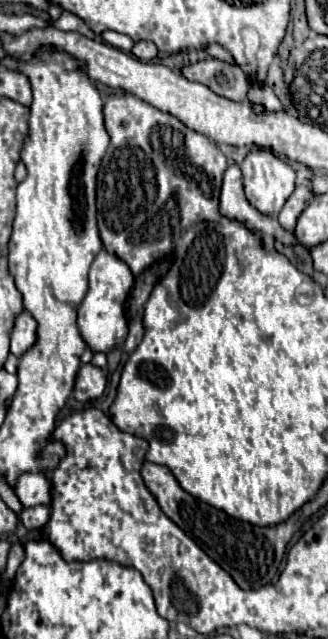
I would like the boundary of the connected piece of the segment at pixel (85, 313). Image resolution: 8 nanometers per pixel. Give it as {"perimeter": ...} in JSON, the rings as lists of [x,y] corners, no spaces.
{"perimeter":[[[102,250],[92,266],[90,266],[90,286],[88,294],[84,296],[84,302],[78,308],[78,326],[80,326],[80,336],[84,338],[86,346],[92,352],[112,352],[116,348],[122,348],[124,338],[128,336],[128,318],[126,318],[126,300],[130,294],[130,288],[134,286],[134,276],[132,270],[128,268],[126,262],[120,258],[108,254]]]}

